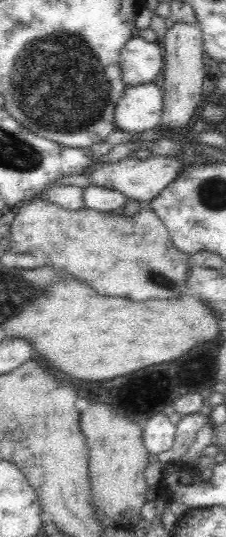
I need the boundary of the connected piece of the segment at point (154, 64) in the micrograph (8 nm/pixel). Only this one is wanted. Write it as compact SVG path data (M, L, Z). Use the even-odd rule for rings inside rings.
M140 35L132 36L121 48L121 77L127 86L158 80L163 62L157 42L149 42Z

